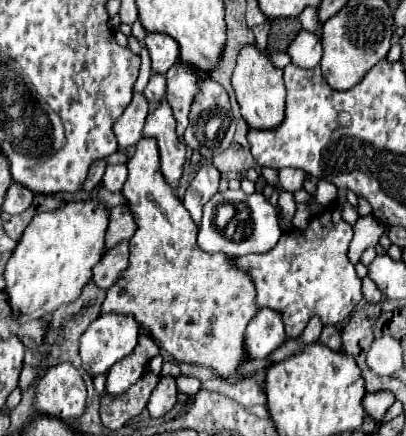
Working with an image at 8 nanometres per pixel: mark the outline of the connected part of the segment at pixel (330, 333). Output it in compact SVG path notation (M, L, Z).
M324 326L322 334L320 334L320 342L328 344L332 350L342 350L342 340L340 340L340 332L336 326Z

